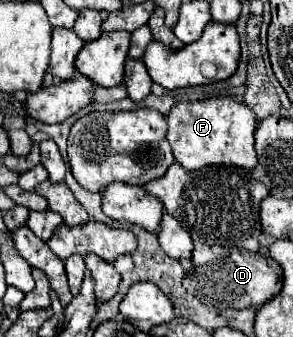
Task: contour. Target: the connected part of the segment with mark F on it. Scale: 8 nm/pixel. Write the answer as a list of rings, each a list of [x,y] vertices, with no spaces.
[[[213,97],[203,101],[179,101],[167,115],[167,141],[177,163],[187,169],[201,169],[205,165],[235,165],[253,169],[255,157],[255,127],[257,119],[245,103],[233,97]]]

